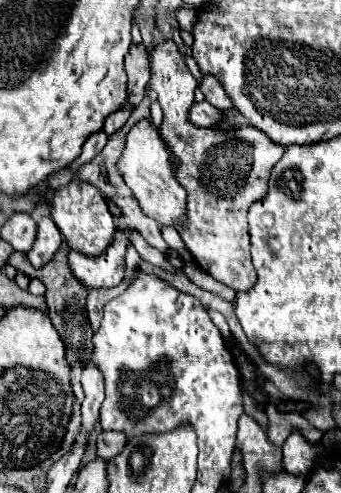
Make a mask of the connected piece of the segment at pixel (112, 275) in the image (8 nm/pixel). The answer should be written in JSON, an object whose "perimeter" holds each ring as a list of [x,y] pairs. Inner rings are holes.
{"perimeter":[[[117,230],[113,242],[101,252],[101,256],[85,256],[75,250],[69,252],[71,270],[87,288],[117,286],[125,276],[125,254],[129,246],[131,240]]]}

